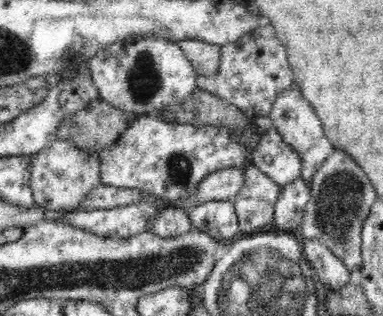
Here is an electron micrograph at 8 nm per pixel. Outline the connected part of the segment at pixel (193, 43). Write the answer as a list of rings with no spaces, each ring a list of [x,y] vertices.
[[[184,38],[178,40],[178,46],[192,63],[197,74],[214,74],[220,62],[220,46],[203,40]]]

